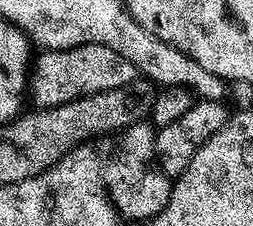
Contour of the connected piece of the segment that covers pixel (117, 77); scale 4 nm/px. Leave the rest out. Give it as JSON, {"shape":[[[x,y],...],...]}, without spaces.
{"shape":[[[80,45],[74,49],[51,49],[40,54],[42,57],[35,63],[35,74],[31,79],[31,93],[37,96],[36,104],[41,107],[62,105],[68,101],[78,101],[80,97],[95,95],[99,91],[111,91],[111,87],[123,87],[138,80],[137,68],[119,51],[102,45]]]}

